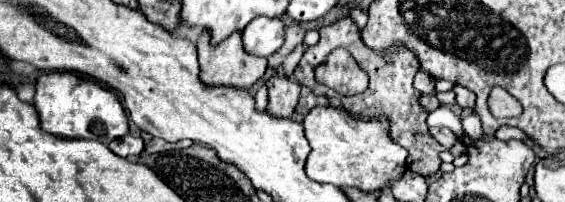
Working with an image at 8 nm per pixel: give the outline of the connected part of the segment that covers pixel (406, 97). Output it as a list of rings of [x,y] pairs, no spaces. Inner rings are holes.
[[[338,20],[338,22],[320,30],[320,42],[316,46],[308,48],[308,52],[302,56],[300,64],[294,70],[294,78],[302,86],[308,86],[314,94],[326,94],[326,96],[330,94],[330,96],[340,98],[342,106],[356,116],[360,114],[360,118],[370,118],[370,116],[390,118],[390,130],[392,130],[394,142],[398,142],[400,146],[404,146],[408,150],[408,158],[406,158],[408,170],[412,170],[416,174],[422,174],[422,176],[432,176],[440,170],[440,164],[442,164],[440,152],[444,152],[444,146],[440,146],[432,138],[432,134],[428,130],[428,124],[426,124],[428,112],[420,104],[420,92],[412,86],[414,76],[420,70],[420,62],[418,62],[416,54],[412,54],[412,50],[408,50],[404,45],[396,43],[391,47],[392,50],[380,52],[380,50],[372,50],[372,48],[364,46],[356,22],[354,20]],[[338,46],[350,50],[350,54],[356,58],[358,66],[368,72],[370,86],[368,86],[366,92],[362,92],[358,96],[340,96],[334,90],[330,92],[330,90],[326,90],[326,86],[316,82],[314,68]],[[394,50],[396,50],[396,54],[394,54]]]

